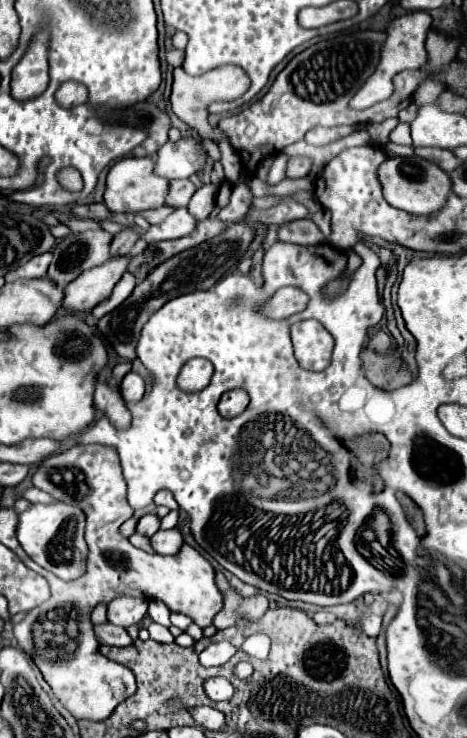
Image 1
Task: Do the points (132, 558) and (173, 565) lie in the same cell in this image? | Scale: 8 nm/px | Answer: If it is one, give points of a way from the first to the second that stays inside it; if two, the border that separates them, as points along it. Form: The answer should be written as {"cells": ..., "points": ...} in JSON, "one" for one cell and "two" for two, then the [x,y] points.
{"cells":"one","points":[[155,572]]}

